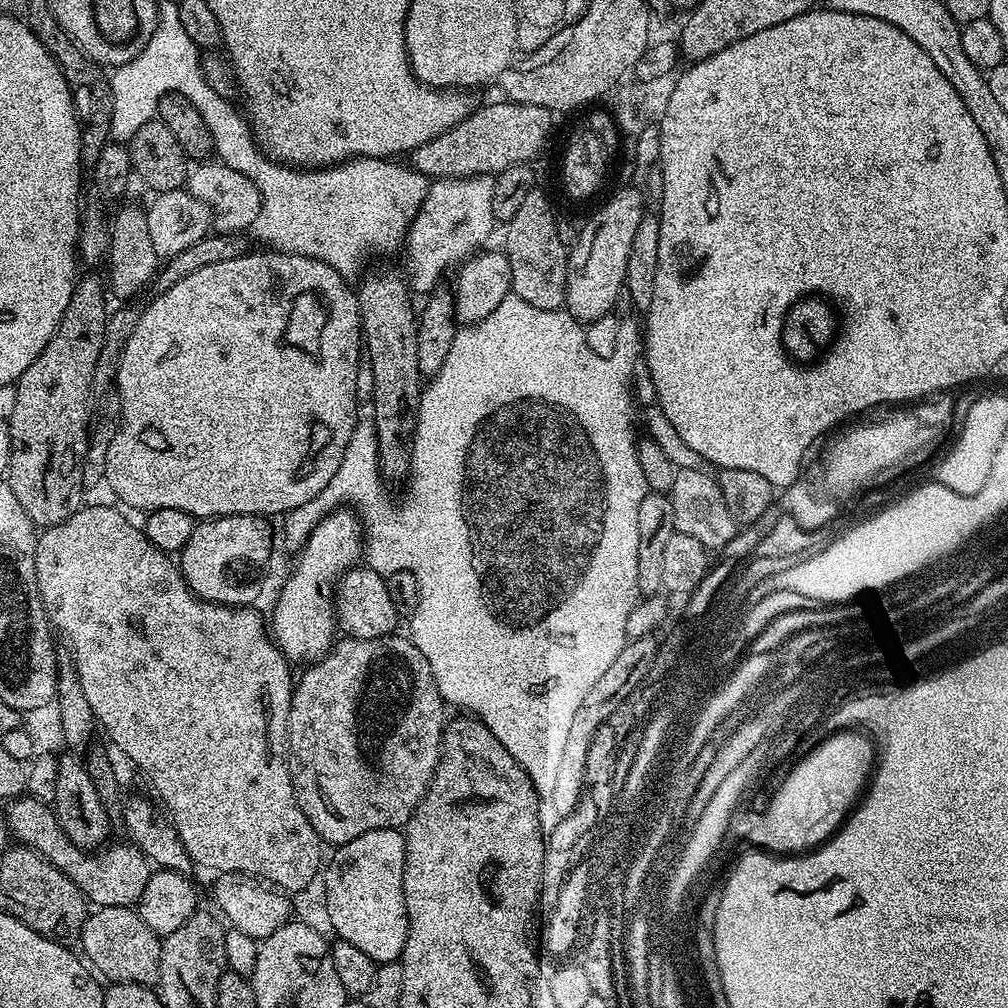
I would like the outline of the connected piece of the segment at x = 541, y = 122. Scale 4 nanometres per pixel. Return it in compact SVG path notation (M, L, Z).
M503 103L488 104L485 108L477 107L462 122L458 122L458 126L438 134L438 138L418 146L415 152L411 153L411 167L426 177L447 180L457 176L495 177L497 172L506 170L510 166L535 161L535 156L547 146L548 139L552 136L553 113L542 106L534 106L533 104Z

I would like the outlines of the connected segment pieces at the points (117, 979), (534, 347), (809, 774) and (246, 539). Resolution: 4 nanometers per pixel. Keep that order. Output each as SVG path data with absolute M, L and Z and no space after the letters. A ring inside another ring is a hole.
M96 908L85 920L84 929L81 930L78 937L78 944L84 947L83 959L105 981L118 984L147 984L149 986L155 985L159 978L161 941L161 937L156 936L154 930L150 930L150 926L146 926L146 922L142 922L139 911L132 908Z
M510 294L505 300L498 302L498 308L492 314L482 318L476 324L461 327L457 331L454 342L450 346L450 354L446 354L446 362L442 362L442 370L438 370L435 376L423 385L418 414L416 415L416 432L412 435L412 470L406 477L406 485L408 484L408 488L412 492L405 494L404 501L401 504L396 500L391 500L388 497L387 490L383 488L385 485L382 483L380 475L380 458L376 454L375 427L371 423L364 424L364 422L360 422L357 423L354 434L350 434L350 442L346 442L346 454L342 454L338 474L334 474L334 478L330 478L327 486L317 496L310 498L310 502L302 502L302 506L290 510L283 517L284 548L288 552L292 552L291 554L296 554L310 538L314 526L318 526L318 522L324 519L329 512L335 512L341 506L351 506L355 509L362 521L364 534L363 559L366 561L367 567L373 568L375 572L381 574L387 572L413 572L418 578L418 594L420 597L418 598L418 606L410 613L410 620L412 620L410 639L412 645L422 654L422 658L426 658L426 662L430 662L434 682L438 686L445 705L452 707L453 704L454 707L460 708L456 710L463 710L465 713L471 714L475 719L481 720L486 727L491 728L494 738L498 738L498 742L502 742L502 746L506 746L506 750L510 750L510 754L514 754L514 762L518 762L518 766L522 766L522 770L526 770L530 782L534 782L537 792L541 794L547 793L548 789L554 786L558 766L562 766L562 754L566 750L566 734L570 734L570 722L574 722L578 710L584 705L584 699L588 697L590 690L594 690L594 682L598 682L598 678L602 678L602 674L606 674L606 670L614 668L614 658L618 658L618 654L622 654L626 643L624 635L626 618L630 618L630 610L634 610L634 606L641 599L638 590L638 546L642 543L642 533L638 524L638 514L639 506L642 505L642 500L650 492L650 489L646 478L642 474L642 466L638 466L638 454L636 453L638 435L636 436L635 430L632 429L632 371L636 368L636 359L639 361L642 356L642 324L641 321L636 320L622 321L620 333L616 336L616 349L609 356L599 356L594 349L584 348L582 332L585 332L585 330L585 325L579 322L570 322L567 315L558 314L557 310L538 310L538 306L530 306L530 302L522 302L522 298Z
M837 731L813 750L805 751L799 757L801 760L782 776L786 781L786 802L780 802L780 828L766 828L759 847L772 854L804 854L823 844L844 823L857 803L860 780L870 773L869 759L872 755L873 741L863 731Z
M214 516L197 523L190 534L190 542L180 549L178 563L190 591L200 600L211 604L228 604L232 608L255 605L260 596L260 579L272 556L272 528L263 516Z

